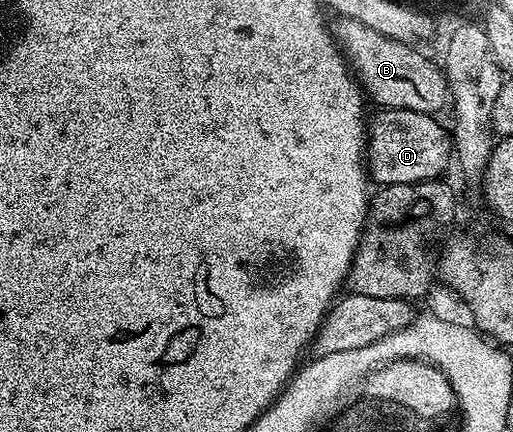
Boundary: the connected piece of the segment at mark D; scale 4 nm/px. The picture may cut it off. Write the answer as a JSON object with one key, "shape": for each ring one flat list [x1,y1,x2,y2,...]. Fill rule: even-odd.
{"shape":[[380,108,378,112,372,121,370,118,365,142,365,164,370,180,382,187,442,178,447,164,453,161,453,137,448,130,447,133,443,130,440,118,404,109]]}

